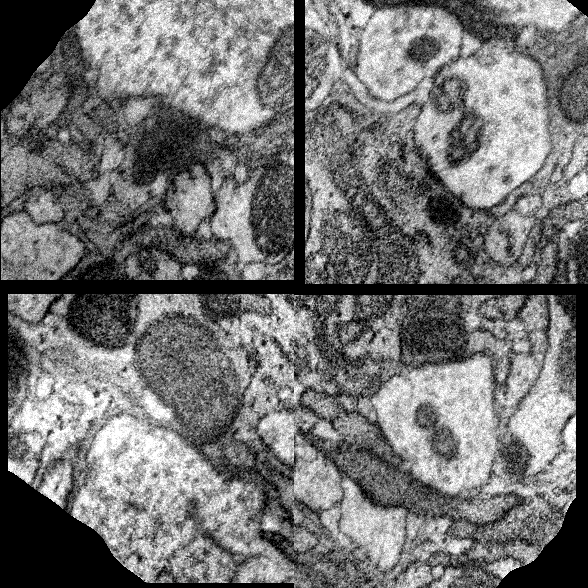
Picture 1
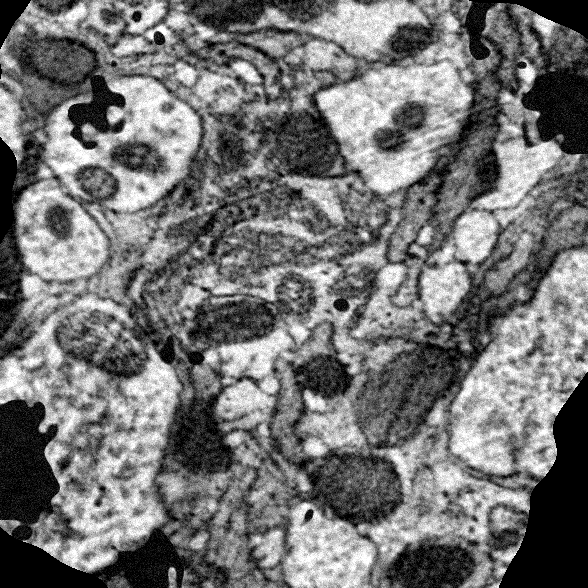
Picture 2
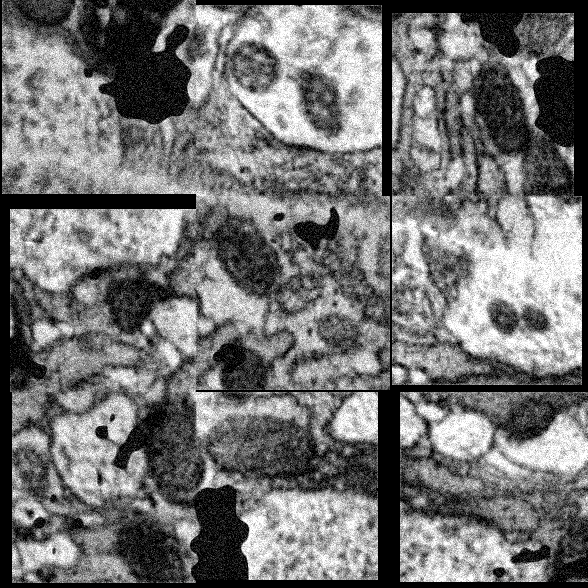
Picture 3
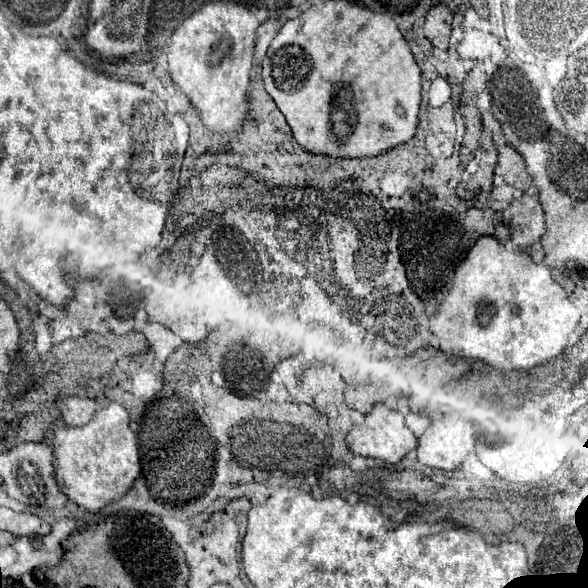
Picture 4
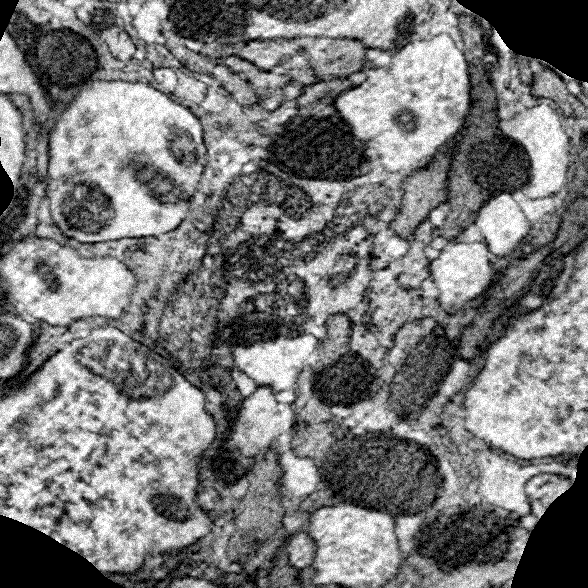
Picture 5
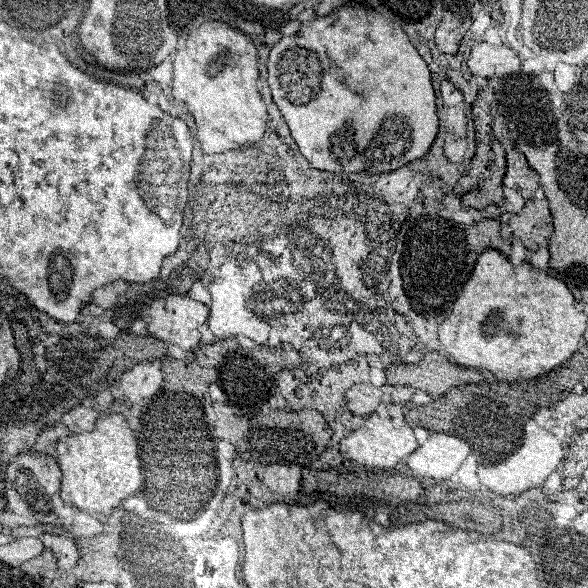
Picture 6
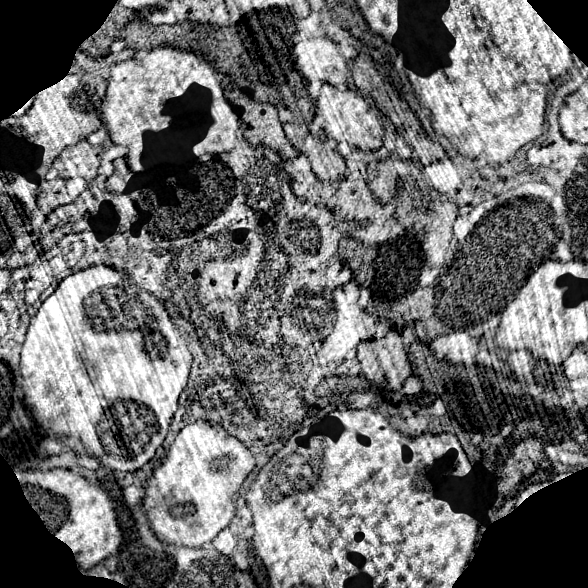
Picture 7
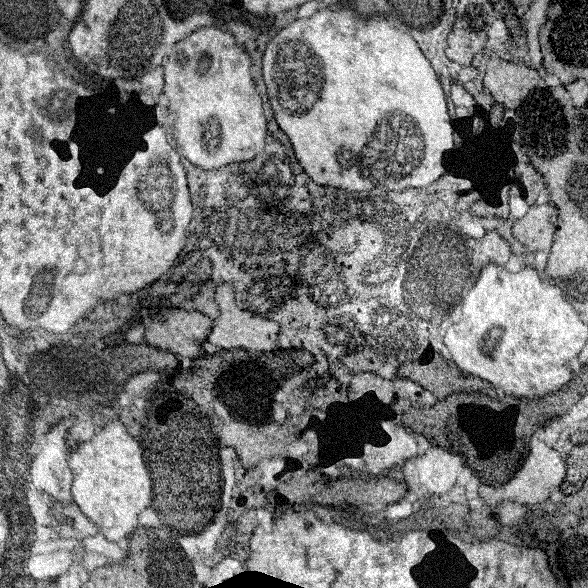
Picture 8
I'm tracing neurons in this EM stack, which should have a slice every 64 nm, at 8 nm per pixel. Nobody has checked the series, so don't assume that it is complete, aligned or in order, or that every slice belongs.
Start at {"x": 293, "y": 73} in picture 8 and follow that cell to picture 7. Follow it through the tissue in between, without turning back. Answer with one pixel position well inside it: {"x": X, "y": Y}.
{"x": 99, "y": 368}

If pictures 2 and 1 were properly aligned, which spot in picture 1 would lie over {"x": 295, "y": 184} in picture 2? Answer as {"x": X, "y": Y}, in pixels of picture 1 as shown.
{"x": 390, "y": 321}

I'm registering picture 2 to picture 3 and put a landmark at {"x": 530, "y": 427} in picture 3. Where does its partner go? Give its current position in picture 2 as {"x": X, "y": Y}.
{"x": 498, "y": 178}

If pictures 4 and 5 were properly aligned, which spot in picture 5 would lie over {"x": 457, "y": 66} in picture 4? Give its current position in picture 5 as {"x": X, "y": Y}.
{"x": 152, "y": 49}

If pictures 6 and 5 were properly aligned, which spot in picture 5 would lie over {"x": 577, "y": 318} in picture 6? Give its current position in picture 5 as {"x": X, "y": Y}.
{"x": 440, "y": 43}

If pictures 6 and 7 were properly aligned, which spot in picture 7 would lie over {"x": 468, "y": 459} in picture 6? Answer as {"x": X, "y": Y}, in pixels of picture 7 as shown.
{"x": 296, "y": 40}

